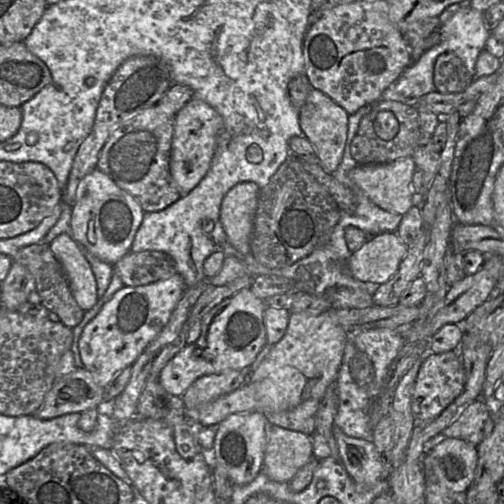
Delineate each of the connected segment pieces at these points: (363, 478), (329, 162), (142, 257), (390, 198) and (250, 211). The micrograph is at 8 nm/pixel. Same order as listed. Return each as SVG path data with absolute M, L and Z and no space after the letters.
M334 425L340 461L345 470L360 487L370 488L384 478L384 470L372 440L346 435Z
M312 88L304 105L299 110L299 124L305 136L313 145L319 164L328 173L334 172L342 159L345 147L348 113L325 93Z
M129 251L113 265L124 286L135 287L167 279L177 273L171 256L161 251Z
M412 157L373 165L357 165L348 176L378 207L405 214L412 204L411 180L416 169Z
M240 182L224 196L220 222L227 236L227 245L241 255L251 253L254 217L260 188L254 182Z

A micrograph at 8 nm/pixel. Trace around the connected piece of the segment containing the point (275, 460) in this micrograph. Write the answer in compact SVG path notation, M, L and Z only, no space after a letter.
M268 422L266 437L262 472L272 481L289 483L314 457L312 438L307 434Z

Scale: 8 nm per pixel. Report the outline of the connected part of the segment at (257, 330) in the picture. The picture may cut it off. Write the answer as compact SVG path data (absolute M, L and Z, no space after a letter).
M244 288L213 307L201 320L201 333L193 344L186 344L162 369L160 383L169 393L182 396L199 377L226 370L249 371L262 347L267 343L264 324L266 301Z

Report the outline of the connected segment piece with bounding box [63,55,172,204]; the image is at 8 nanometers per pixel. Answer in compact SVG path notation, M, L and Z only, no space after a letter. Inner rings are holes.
M153 55L129 57L115 70L102 92L93 128L80 145L63 190L63 201L73 204L80 181L97 168L99 154L114 129L125 119L157 104L172 85L169 65Z

